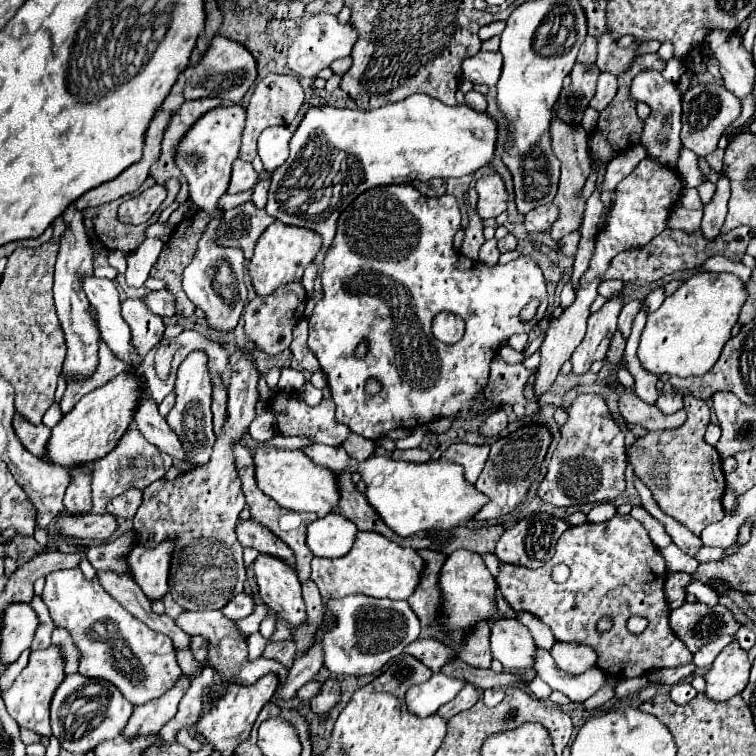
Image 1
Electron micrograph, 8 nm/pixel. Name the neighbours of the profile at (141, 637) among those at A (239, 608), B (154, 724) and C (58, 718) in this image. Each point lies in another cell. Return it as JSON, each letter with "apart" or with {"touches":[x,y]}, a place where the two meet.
{"A":"apart","B":{"touches":[162,694]},"C":{"touches":[110,683]}}

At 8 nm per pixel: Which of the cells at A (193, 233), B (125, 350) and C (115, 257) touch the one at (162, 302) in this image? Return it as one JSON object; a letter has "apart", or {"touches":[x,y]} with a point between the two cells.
{"A":{"touches":[174,300]},"B":"apart","C":"apart"}

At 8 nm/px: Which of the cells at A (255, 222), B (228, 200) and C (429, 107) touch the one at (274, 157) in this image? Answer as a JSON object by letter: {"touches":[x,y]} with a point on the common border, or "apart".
{"A":"apart","B":"apart","C":{"touches":[287,157]}}

